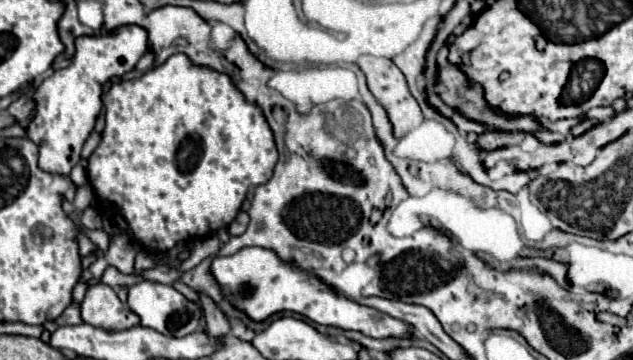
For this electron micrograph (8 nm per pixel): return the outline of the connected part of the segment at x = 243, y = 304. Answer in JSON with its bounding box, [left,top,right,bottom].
[212,246,412,338]

